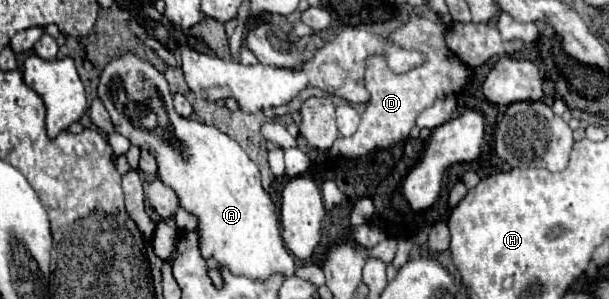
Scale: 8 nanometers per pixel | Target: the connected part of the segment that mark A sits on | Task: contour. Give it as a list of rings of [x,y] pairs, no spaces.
[[[123,53],[115,57],[111,63],[105,65],[101,73],[97,95],[109,111],[115,131],[127,137],[131,145],[147,149],[157,159],[157,175],[161,177],[161,181],[177,193],[183,209],[197,215],[197,229],[201,233],[199,249],[205,259],[213,257],[219,265],[227,265],[231,273],[239,273],[251,279],[267,279],[273,273],[283,273],[285,277],[291,277],[295,273],[295,259],[289,251],[285,251],[279,229],[279,215],[275,213],[271,197],[261,187],[257,165],[249,159],[245,149],[227,133],[219,131],[213,125],[197,123],[189,117],[181,117],[179,113],[175,113],[173,95],[167,79],[147,59],[135,53]]]

